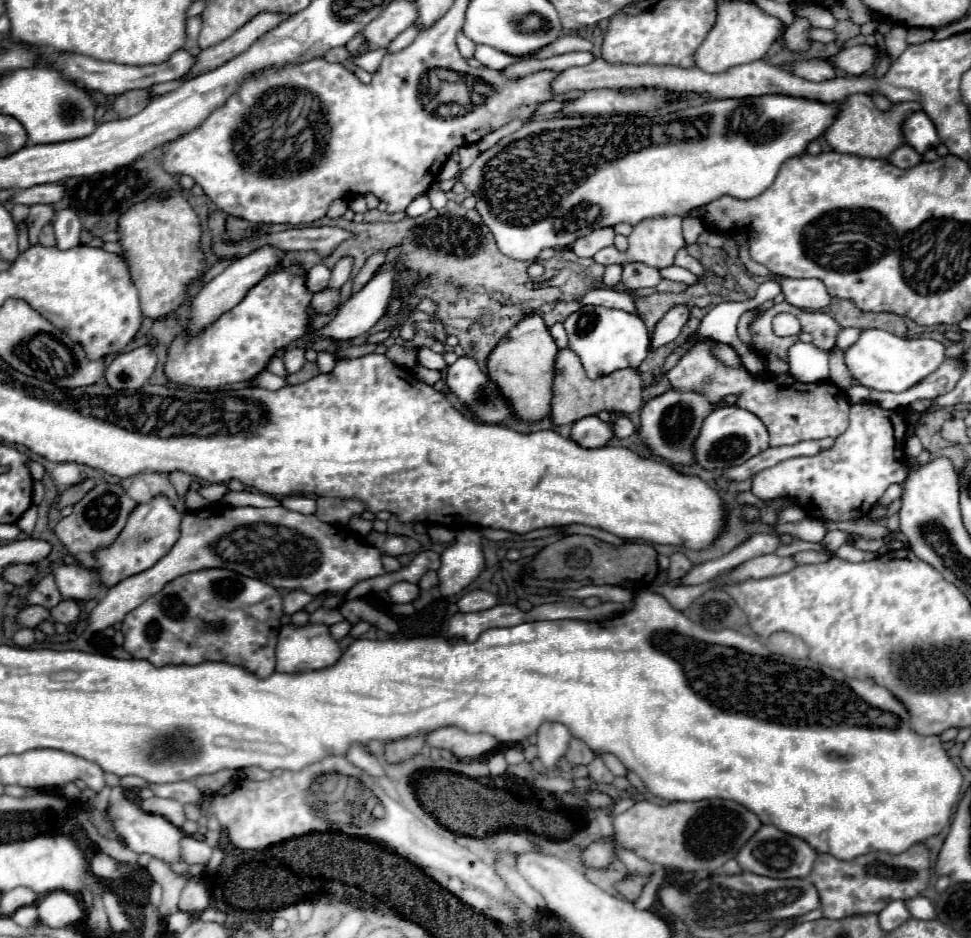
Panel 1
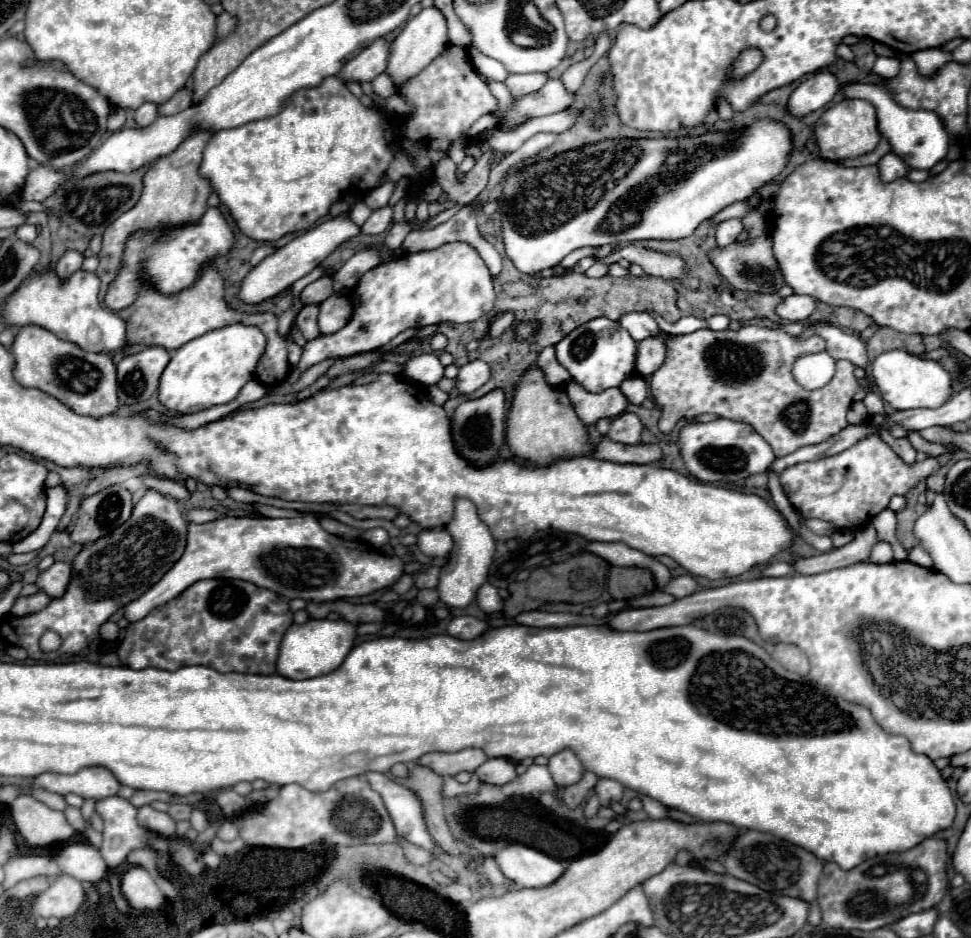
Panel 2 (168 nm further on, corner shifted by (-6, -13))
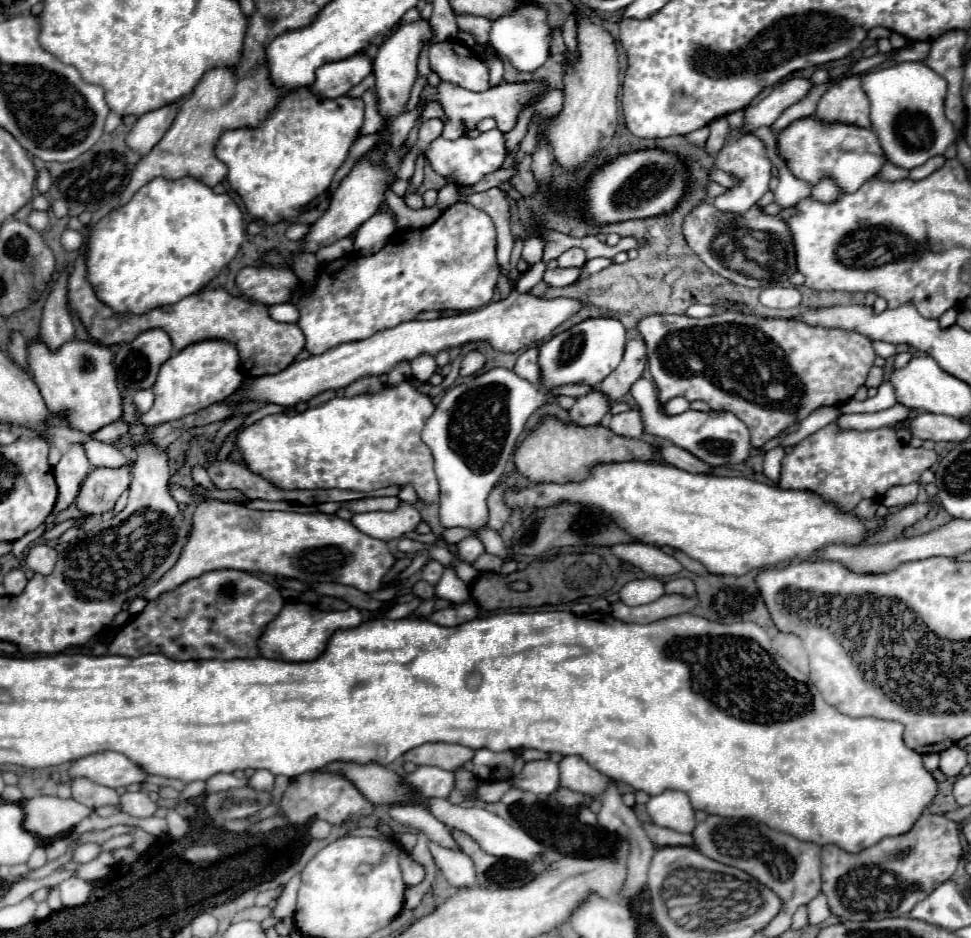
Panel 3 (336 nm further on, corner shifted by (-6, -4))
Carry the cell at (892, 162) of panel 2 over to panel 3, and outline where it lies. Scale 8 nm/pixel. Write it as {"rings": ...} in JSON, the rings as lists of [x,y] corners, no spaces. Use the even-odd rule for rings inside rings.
{"rings":[[[813,116],[795,120],[779,134],[779,156],[789,166],[793,176],[803,178],[809,184],[817,184],[819,178],[831,176],[845,192],[859,190],[861,184],[879,174],[879,170],[887,162],[873,130],[839,122],[823,124]]]}

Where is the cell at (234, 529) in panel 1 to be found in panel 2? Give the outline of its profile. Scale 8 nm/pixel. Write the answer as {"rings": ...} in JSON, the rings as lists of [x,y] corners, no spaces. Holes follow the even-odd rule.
{"rings":[[[219,517],[215,521],[195,525],[189,523],[187,531],[187,547],[183,557],[163,575],[159,583],[155,583],[147,593],[143,593],[139,599],[129,603],[125,607],[125,619],[127,621],[139,621],[143,619],[151,609],[165,605],[169,599],[175,599],[185,591],[185,587],[193,585],[201,579],[245,579],[251,583],[257,583],[257,587],[265,587],[273,593],[279,593],[287,599],[305,599],[305,601],[335,601],[335,599],[349,599],[349,597],[363,597],[369,593],[375,593],[379,589],[385,589],[393,585],[403,575],[403,561],[399,557],[383,555],[379,551],[373,551],[363,541],[345,540],[339,536],[325,533],[325,529],[319,525],[317,517],[295,517],[295,519],[237,519],[237,517]]]}

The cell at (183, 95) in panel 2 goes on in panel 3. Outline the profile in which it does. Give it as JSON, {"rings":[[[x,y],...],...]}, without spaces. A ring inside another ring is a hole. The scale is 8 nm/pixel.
{"rings":[[[171,102],[167,106],[161,106],[157,110],[143,114],[135,122],[133,130],[129,132],[127,144],[141,154],[149,152],[163,138],[163,134],[169,130],[175,114],[177,114],[177,102]]]}

